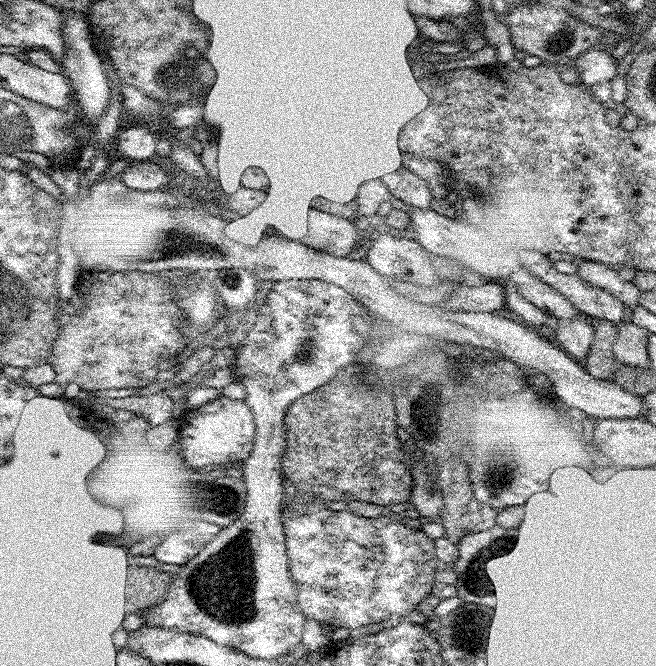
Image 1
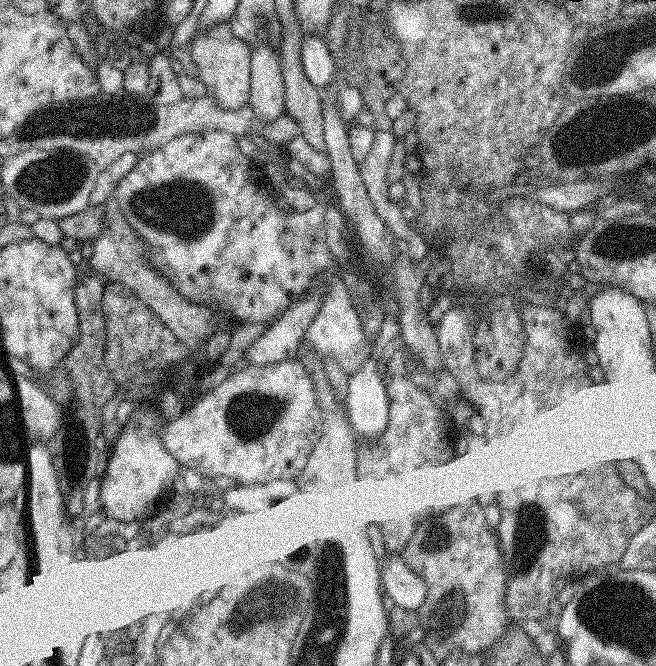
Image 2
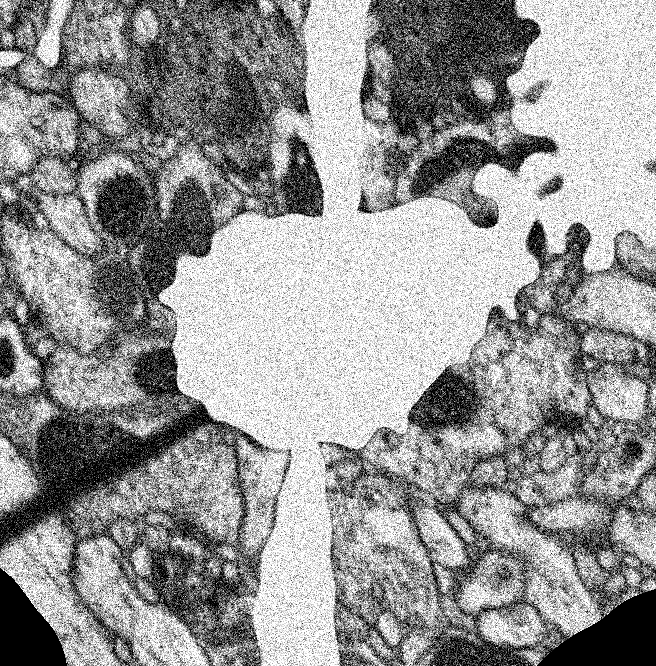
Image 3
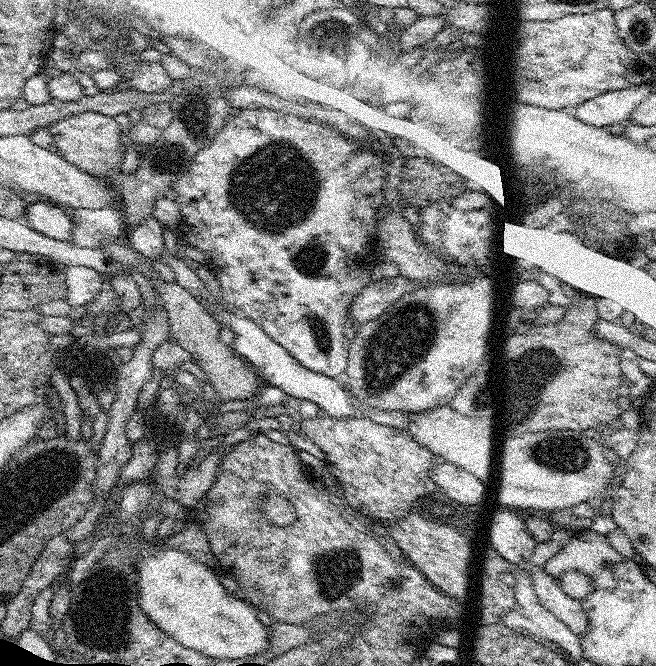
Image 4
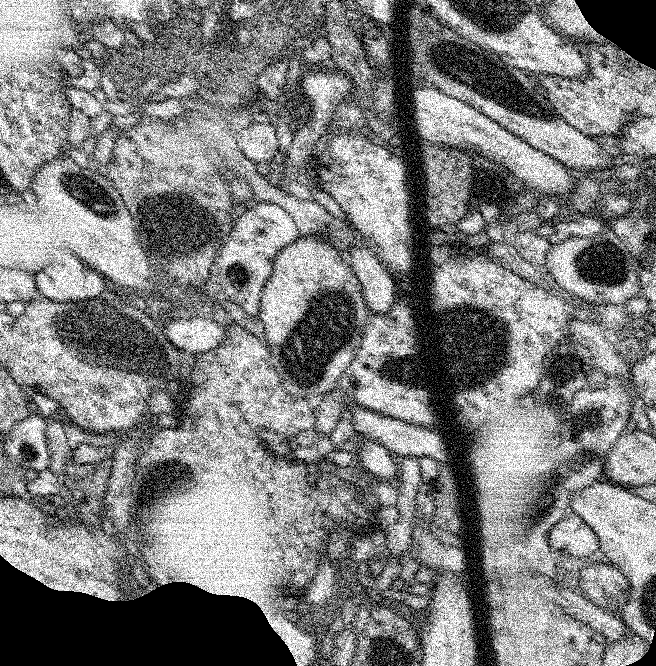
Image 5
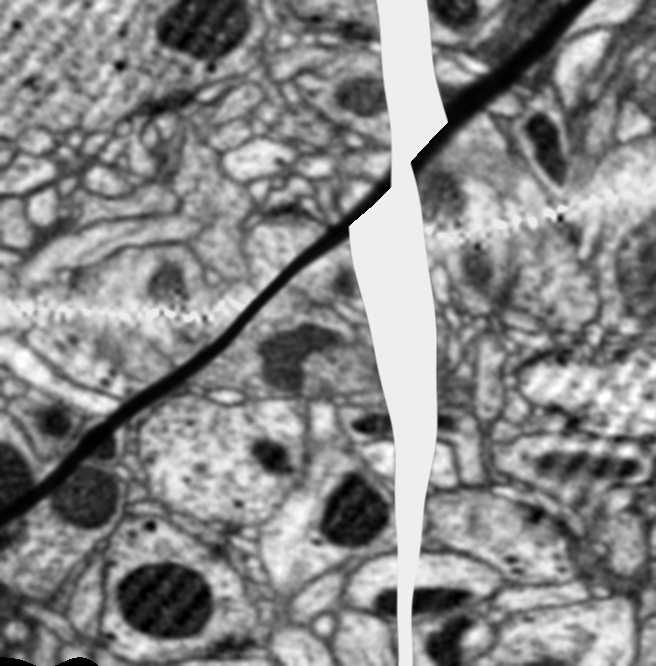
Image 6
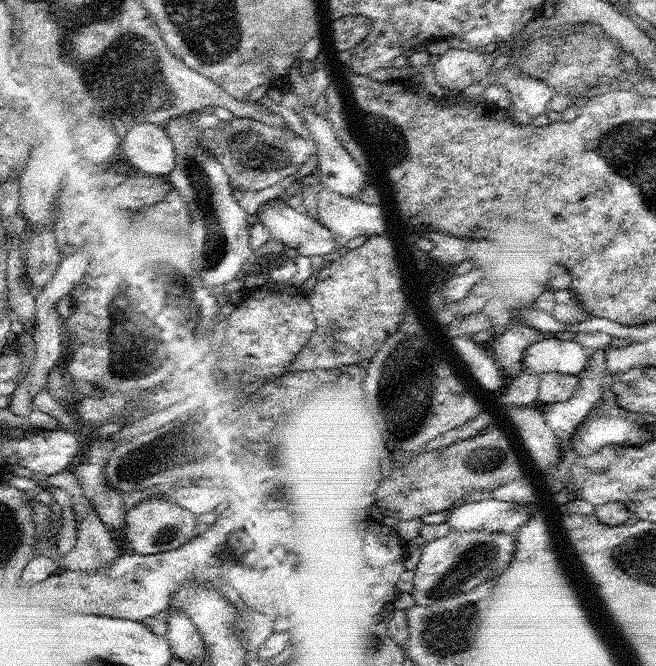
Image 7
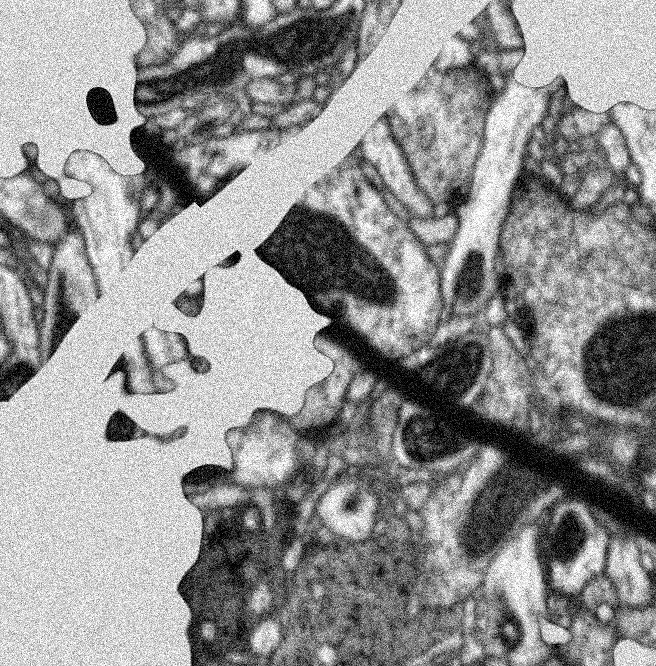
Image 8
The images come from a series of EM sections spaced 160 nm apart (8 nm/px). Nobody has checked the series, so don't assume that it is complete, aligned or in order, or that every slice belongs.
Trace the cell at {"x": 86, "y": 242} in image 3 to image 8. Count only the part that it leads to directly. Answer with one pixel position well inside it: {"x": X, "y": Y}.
{"x": 623, "y": 563}

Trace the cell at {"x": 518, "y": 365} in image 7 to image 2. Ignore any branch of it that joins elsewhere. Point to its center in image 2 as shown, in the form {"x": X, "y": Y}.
{"x": 104, "y": 127}

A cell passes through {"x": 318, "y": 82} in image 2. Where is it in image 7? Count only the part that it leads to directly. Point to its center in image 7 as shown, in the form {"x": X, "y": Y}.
{"x": 546, "y": 355}

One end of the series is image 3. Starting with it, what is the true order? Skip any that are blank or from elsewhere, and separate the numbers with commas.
3, 8, 5, 4, 2, 1, 6, 7

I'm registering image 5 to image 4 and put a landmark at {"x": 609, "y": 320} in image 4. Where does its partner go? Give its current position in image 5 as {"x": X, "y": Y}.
{"x": 188, "y": 87}

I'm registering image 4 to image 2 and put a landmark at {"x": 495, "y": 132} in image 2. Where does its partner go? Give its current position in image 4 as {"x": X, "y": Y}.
{"x": 59, "y": 402}

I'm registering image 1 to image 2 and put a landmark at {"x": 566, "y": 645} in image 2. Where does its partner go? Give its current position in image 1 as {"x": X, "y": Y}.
{"x": 187, "y": 4}

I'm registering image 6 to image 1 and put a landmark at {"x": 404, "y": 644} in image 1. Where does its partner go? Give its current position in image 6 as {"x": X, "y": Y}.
{"x": 147, "y": 522}

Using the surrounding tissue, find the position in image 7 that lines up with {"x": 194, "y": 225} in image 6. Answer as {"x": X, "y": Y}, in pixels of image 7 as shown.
{"x": 382, "y": 313}

